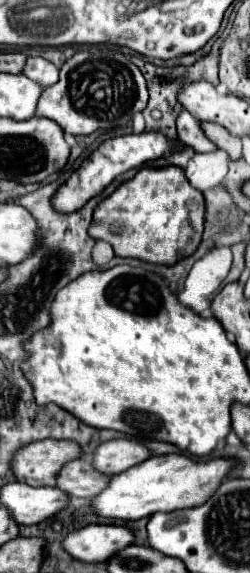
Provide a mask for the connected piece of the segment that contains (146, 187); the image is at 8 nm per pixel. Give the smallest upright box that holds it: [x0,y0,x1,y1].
[88,165,204,265]

